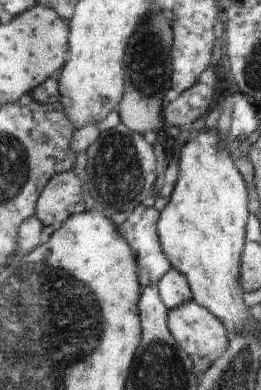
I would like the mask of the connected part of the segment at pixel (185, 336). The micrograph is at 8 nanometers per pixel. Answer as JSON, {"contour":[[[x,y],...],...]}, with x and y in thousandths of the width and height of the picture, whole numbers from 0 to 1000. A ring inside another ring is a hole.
{"contour":[[[743,769],[651,800],[651,846],[736,923],[835,918],[889,877],[858,826]]]}

